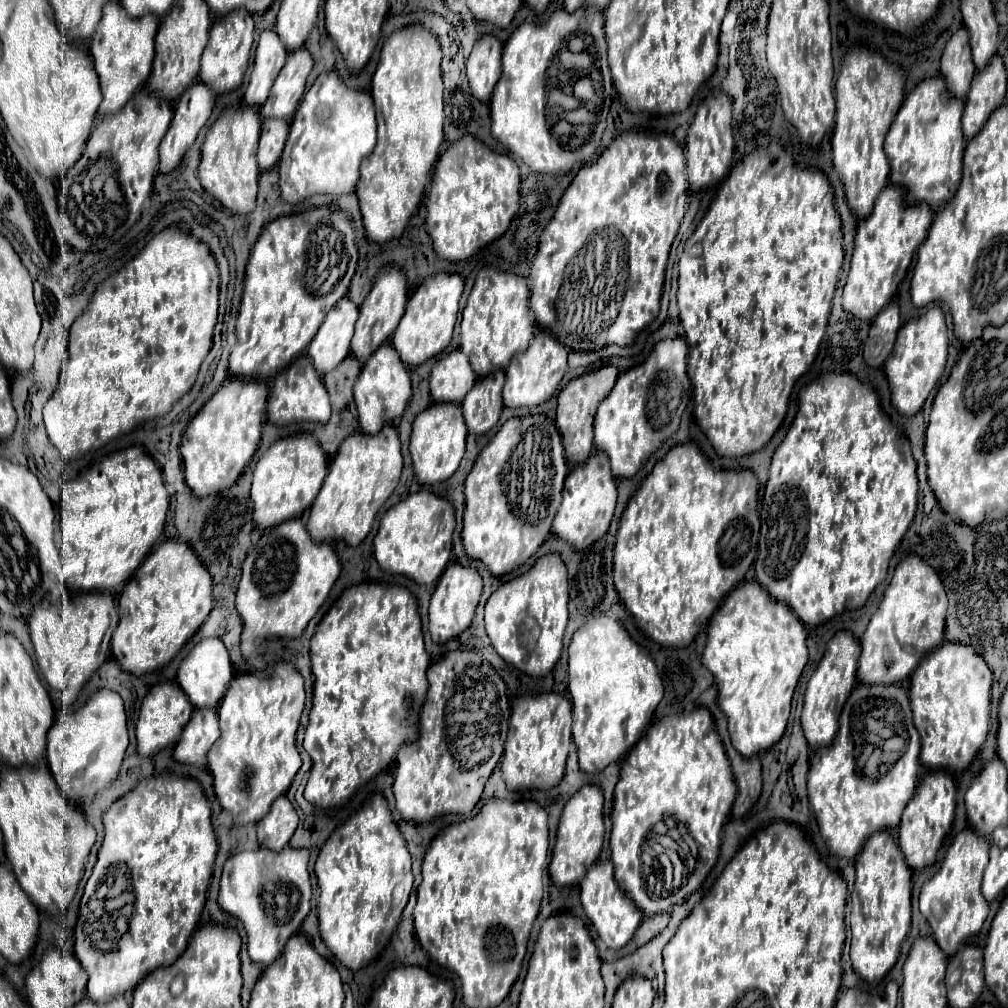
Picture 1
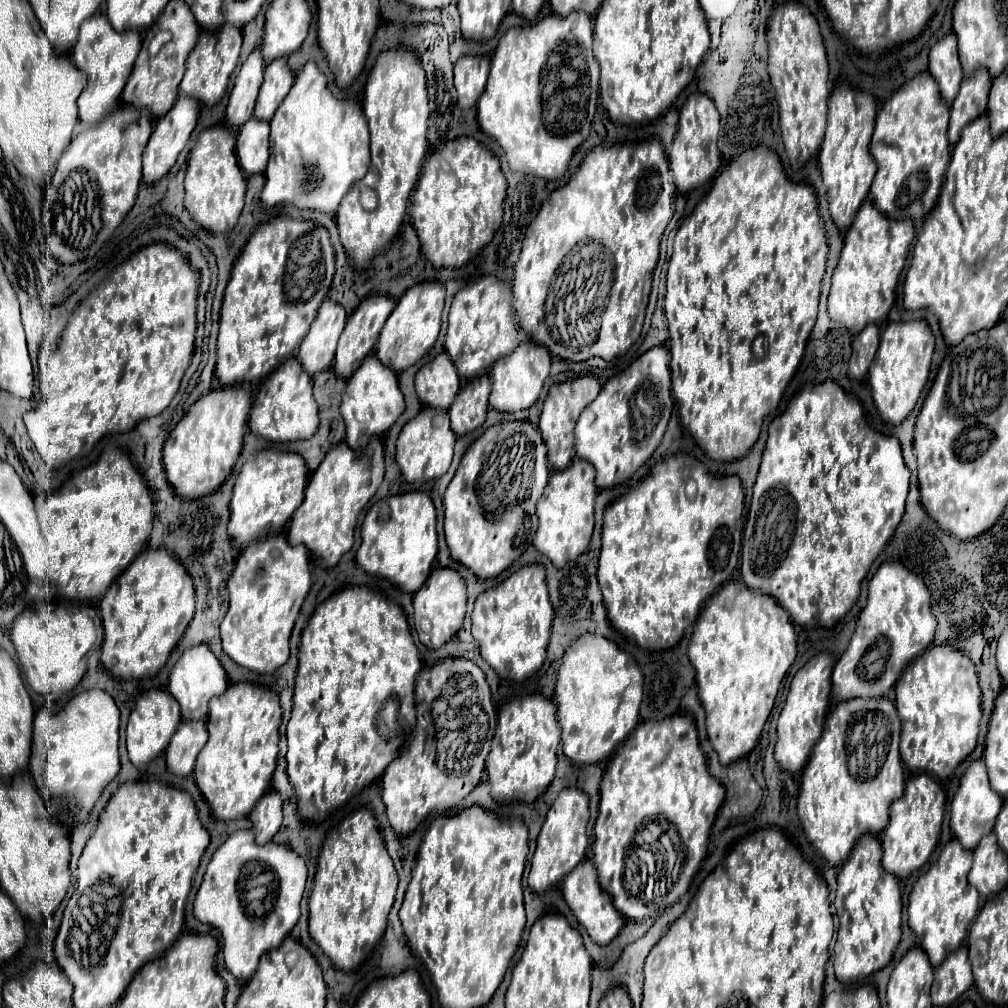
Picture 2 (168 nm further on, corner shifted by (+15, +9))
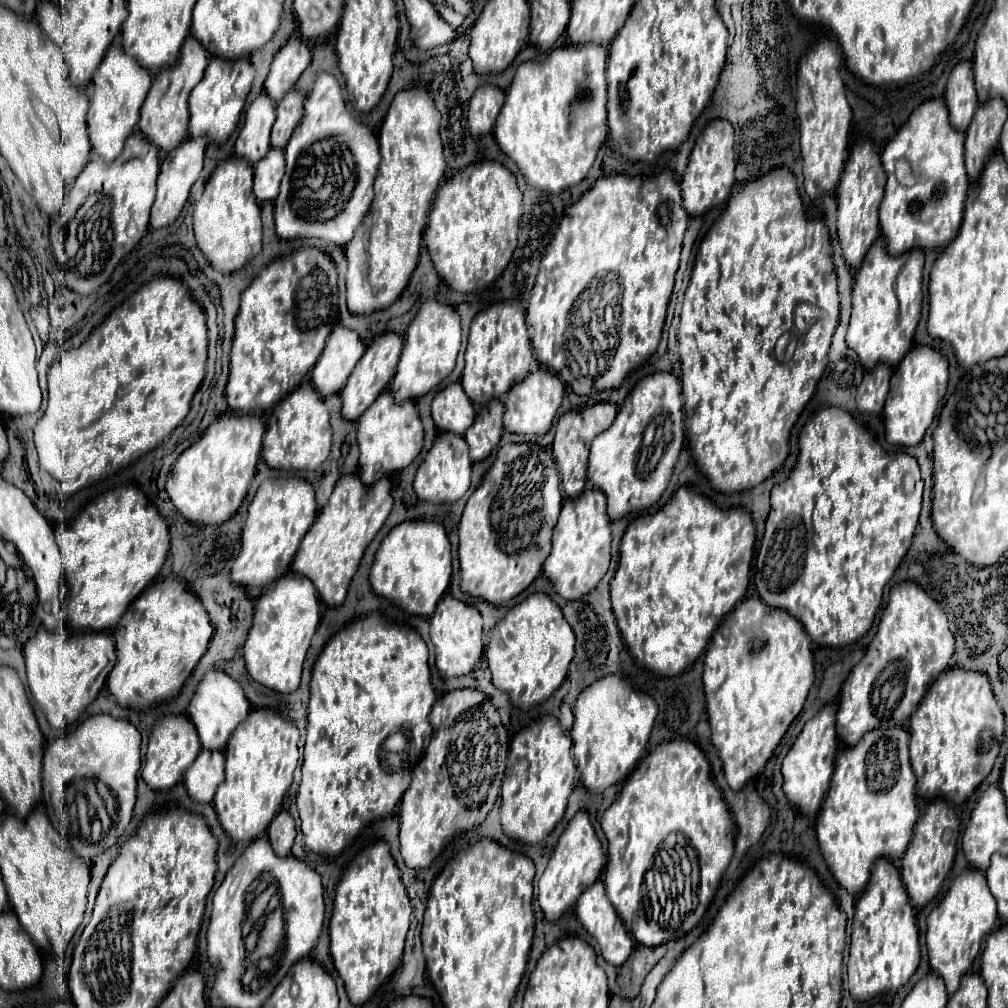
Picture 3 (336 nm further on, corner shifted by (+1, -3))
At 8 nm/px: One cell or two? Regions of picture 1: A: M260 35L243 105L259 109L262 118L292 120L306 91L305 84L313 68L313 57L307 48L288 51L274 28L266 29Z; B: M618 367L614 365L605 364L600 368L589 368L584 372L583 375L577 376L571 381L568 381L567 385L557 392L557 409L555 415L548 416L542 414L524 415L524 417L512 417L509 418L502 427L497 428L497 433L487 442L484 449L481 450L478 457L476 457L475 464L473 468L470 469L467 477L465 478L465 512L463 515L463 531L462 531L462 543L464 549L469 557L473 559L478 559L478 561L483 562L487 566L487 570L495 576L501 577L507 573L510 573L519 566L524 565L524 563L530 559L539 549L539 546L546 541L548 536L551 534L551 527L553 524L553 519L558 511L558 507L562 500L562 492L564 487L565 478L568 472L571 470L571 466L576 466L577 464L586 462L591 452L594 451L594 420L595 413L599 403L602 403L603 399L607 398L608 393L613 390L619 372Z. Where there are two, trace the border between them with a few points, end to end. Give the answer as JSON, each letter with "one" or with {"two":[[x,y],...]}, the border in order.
{"A":{"two":[[288,51],[284,63],[271,84],[269,94],[259,109]]},"B":{"two":[[554,416],[556,429],[560,435],[564,450],[564,457],[571,465]]}}

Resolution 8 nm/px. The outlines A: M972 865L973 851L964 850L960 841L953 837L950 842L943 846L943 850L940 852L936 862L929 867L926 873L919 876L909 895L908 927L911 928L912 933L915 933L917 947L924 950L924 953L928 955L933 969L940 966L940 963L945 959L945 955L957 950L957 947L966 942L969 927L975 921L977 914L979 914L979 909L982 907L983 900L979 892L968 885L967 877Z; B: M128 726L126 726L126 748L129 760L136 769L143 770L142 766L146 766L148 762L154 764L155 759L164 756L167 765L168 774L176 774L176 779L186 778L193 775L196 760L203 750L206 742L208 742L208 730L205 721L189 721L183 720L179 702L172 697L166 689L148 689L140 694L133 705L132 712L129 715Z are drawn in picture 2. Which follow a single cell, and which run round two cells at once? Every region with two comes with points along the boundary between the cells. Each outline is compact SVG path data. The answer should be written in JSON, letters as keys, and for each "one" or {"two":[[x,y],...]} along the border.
{"A":"one","B":{"two":[[182,718],[168,742],[163,753],[164,755]]}}

